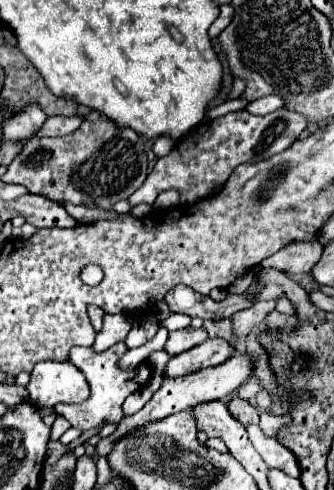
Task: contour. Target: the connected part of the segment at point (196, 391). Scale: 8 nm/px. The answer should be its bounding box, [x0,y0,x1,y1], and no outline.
[96,353,254,455]

